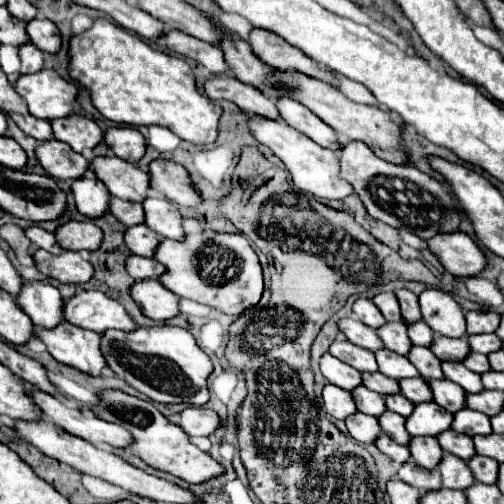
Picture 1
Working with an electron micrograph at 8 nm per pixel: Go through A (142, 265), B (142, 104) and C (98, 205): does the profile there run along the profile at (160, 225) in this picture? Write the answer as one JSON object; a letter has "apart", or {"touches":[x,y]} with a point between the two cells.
{"A":"apart","B":"apart","C":"apart"}

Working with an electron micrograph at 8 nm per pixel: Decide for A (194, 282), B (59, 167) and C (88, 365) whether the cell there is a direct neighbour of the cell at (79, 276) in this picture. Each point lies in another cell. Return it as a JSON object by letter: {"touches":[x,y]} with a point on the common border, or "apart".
{"A":"apart","B":"apart","C":"apart"}

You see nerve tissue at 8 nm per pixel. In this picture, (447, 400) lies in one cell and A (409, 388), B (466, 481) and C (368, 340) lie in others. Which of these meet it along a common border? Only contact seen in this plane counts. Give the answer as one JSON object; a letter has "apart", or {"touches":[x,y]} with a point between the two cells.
{"A":{"touches":[430,388]},"B":"apart","C":"apart"}

